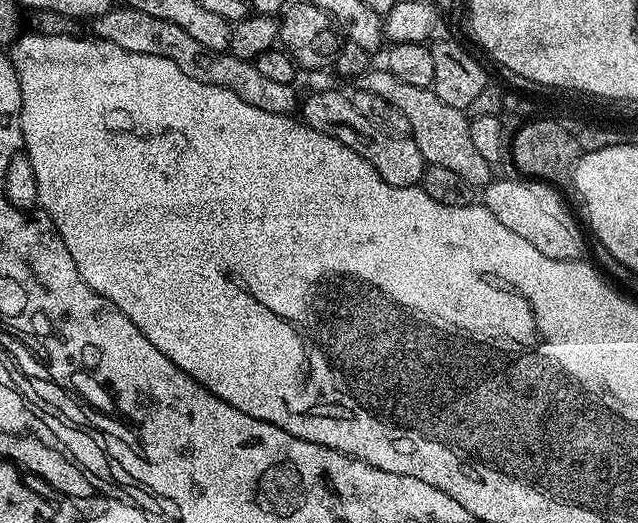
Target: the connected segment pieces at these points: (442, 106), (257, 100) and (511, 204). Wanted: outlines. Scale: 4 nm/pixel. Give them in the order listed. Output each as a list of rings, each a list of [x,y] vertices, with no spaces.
[[[387,70],[365,72],[359,77],[358,88],[361,92],[378,94],[378,98],[386,98],[390,106],[406,114],[406,122],[410,122],[410,139],[418,146],[418,150],[422,150],[422,158],[429,165],[437,164],[445,170],[459,174],[473,186],[487,185],[493,179],[493,165],[488,164],[486,158],[482,158],[482,154],[478,154],[474,141],[470,139],[469,117],[461,109],[446,106],[446,102],[442,102],[431,88],[409,86],[407,82],[394,78],[394,74]]]
[[[114,6],[106,14],[91,21],[90,28],[97,32],[101,41],[118,46],[134,54],[150,54],[154,58],[166,58],[166,62],[174,62],[182,74],[194,78],[194,82],[202,82],[210,86],[222,86],[222,90],[230,90],[230,94],[238,94],[242,102],[250,106],[258,106],[258,110],[266,110],[270,114],[292,116],[297,111],[296,88],[291,84],[282,85],[266,78],[257,70],[255,63],[232,55],[231,52],[209,52],[200,47],[199,42],[190,38],[186,30],[181,30],[174,22],[166,22],[163,18],[153,18],[150,14],[142,14],[142,10]]]
[[[493,179],[483,189],[483,192],[485,191],[484,200],[482,199],[483,207],[488,208],[490,214],[494,214],[494,218],[498,218],[502,226],[506,226],[506,230],[514,230],[514,234],[526,238],[526,242],[530,242],[534,250],[542,250],[546,258],[581,259],[585,255],[583,253],[585,229],[582,224],[580,229],[579,222],[572,217],[571,210],[564,205],[564,200],[560,197],[563,195],[557,189],[541,184],[538,180],[519,179]]]

